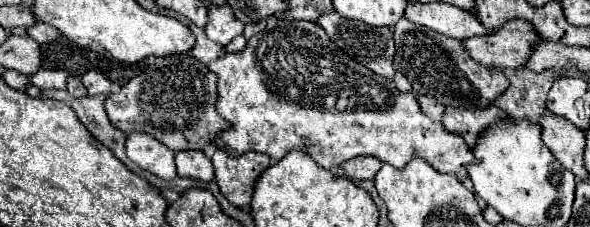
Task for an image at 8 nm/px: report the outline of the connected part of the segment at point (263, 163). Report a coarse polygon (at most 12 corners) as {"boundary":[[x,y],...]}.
{"boundary":[[262,152],[228,156],[212,164],[222,196],[244,208],[258,176],[270,166]]}

